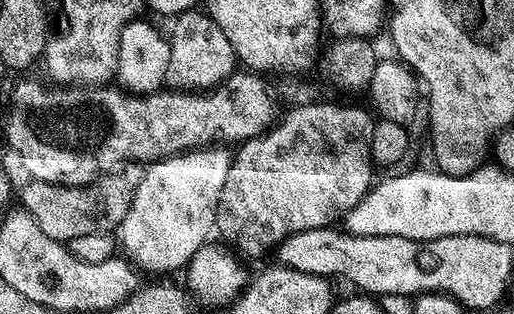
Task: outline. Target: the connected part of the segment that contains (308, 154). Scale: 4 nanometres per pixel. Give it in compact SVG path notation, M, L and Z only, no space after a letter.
M314 102L312 104L300 104L292 107L292 112L287 112L284 116L282 113L278 123L268 128L262 136L255 136L253 139L242 141L238 145L239 154L237 152L234 155L229 178L225 182L223 193L219 199L219 208L215 211L215 226L218 235L223 235L232 244L232 246L230 245L232 249L240 248L247 256L263 256L267 251L268 255L272 250L279 247L279 243L282 240L289 238L293 234L334 225L336 223L334 220L338 216L339 219L346 217L347 212L353 210L353 206L357 206L357 202L364 200L367 197L367 193L371 191L373 181L376 179L375 170L377 170L377 164L371 154L376 121L374 119L371 120L370 114L363 108L350 108L347 104L321 103Z

